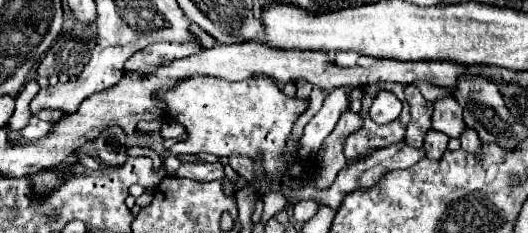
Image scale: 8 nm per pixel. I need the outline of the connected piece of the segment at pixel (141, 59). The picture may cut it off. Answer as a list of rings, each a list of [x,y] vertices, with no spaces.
[[[161,42],[161,44],[151,44],[139,52],[135,52],[127,64],[125,70],[127,72],[139,72],[139,74],[147,74],[151,70],[155,70],[157,66],[169,64],[177,58],[187,58],[193,56],[197,52],[201,52],[205,46],[203,44],[175,44],[175,42]]]

